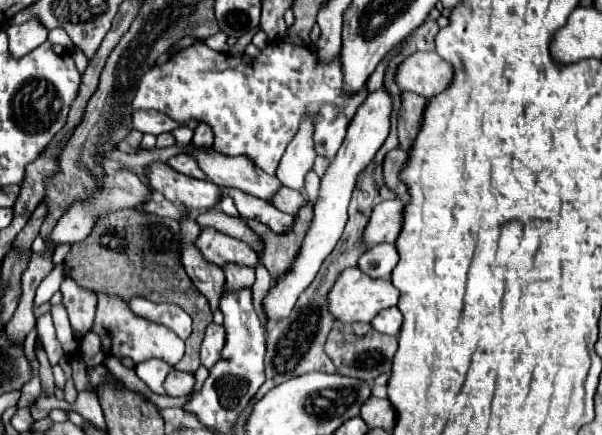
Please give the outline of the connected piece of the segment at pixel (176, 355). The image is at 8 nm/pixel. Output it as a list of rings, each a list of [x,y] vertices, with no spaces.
[[[97,295],[97,313],[95,313],[91,331],[99,335],[101,351],[107,357],[117,357],[117,359],[129,357],[135,363],[157,357],[167,361],[173,367],[183,357],[183,351],[185,351],[185,341],[177,339],[177,335],[173,335],[169,327],[161,327],[159,323],[149,323],[147,319],[133,315],[133,311],[123,299],[117,299],[111,295]]]

